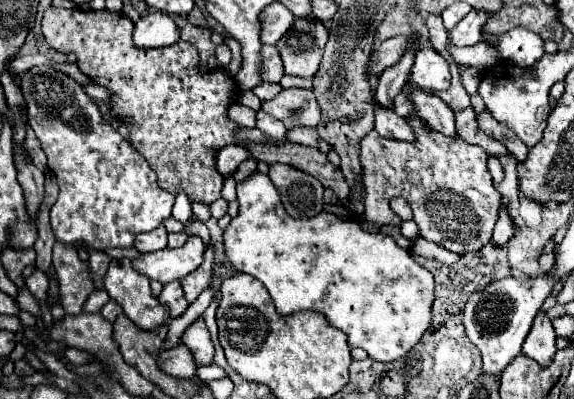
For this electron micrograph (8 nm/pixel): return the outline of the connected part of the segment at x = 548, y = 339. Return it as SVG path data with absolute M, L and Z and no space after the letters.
M541 311L535 317L535 323L523 343L523 355L533 359L535 363L539 363L539 367L549 367L557 353L555 339L557 339L557 335L553 331L553 325L551 325L549 317Z

